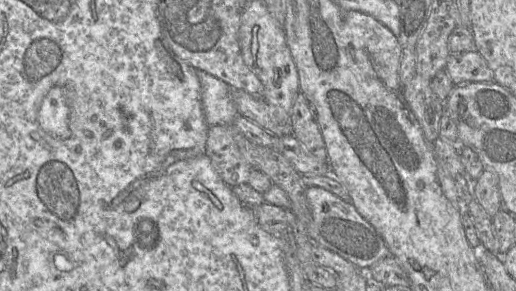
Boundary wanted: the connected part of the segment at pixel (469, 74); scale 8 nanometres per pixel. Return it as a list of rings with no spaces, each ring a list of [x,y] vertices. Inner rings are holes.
[[[477,50],[450,53],[445,70],[454,85],[472,82],[495,82],[493,71]]]

